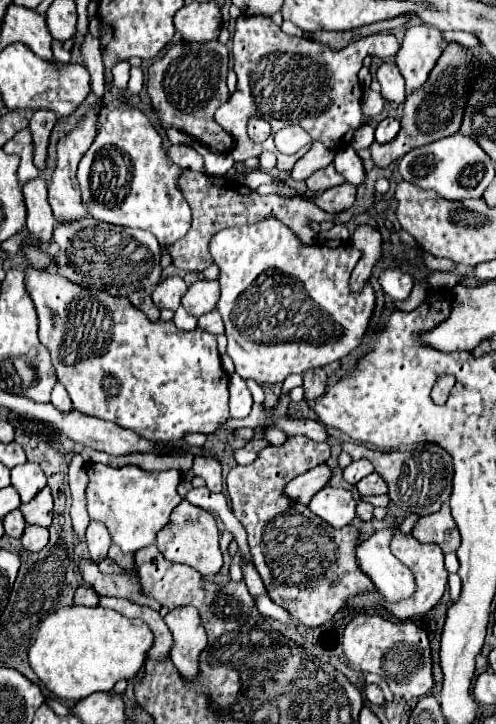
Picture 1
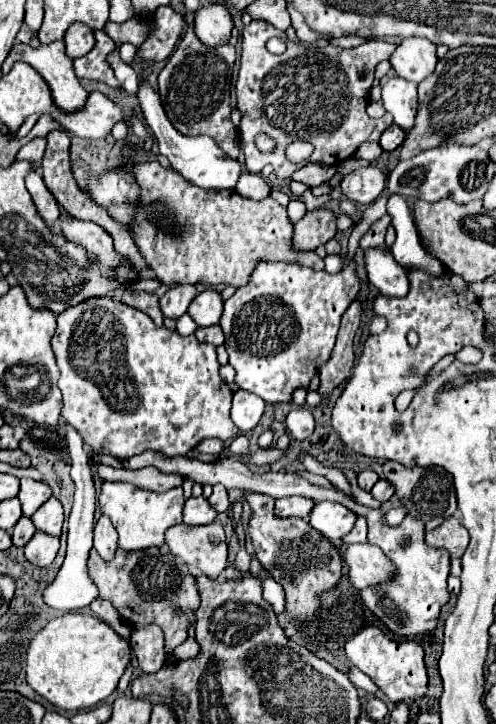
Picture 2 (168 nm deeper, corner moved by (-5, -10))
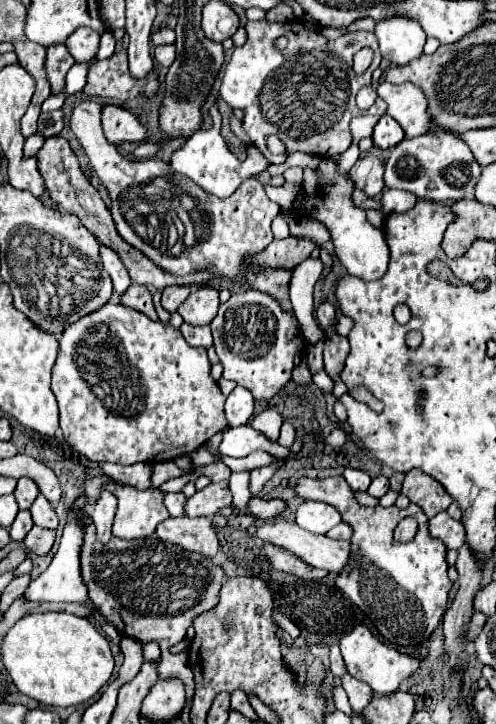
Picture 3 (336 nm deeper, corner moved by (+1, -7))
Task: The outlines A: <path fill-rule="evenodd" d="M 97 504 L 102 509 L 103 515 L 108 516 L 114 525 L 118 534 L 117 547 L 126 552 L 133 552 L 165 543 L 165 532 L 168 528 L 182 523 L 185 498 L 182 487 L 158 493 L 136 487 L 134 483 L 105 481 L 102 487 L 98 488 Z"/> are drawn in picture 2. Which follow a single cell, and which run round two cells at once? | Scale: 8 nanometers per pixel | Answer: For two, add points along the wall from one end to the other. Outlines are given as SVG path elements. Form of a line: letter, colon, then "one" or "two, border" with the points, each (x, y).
A: one

